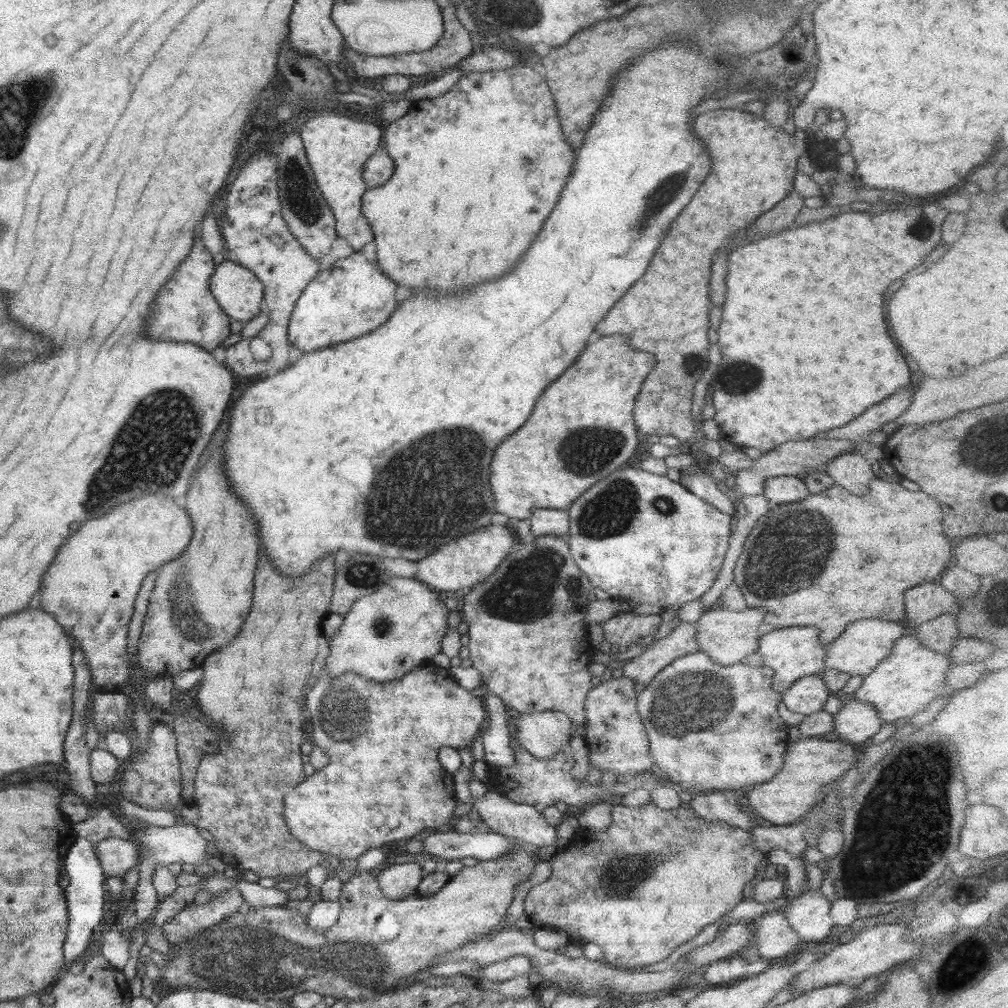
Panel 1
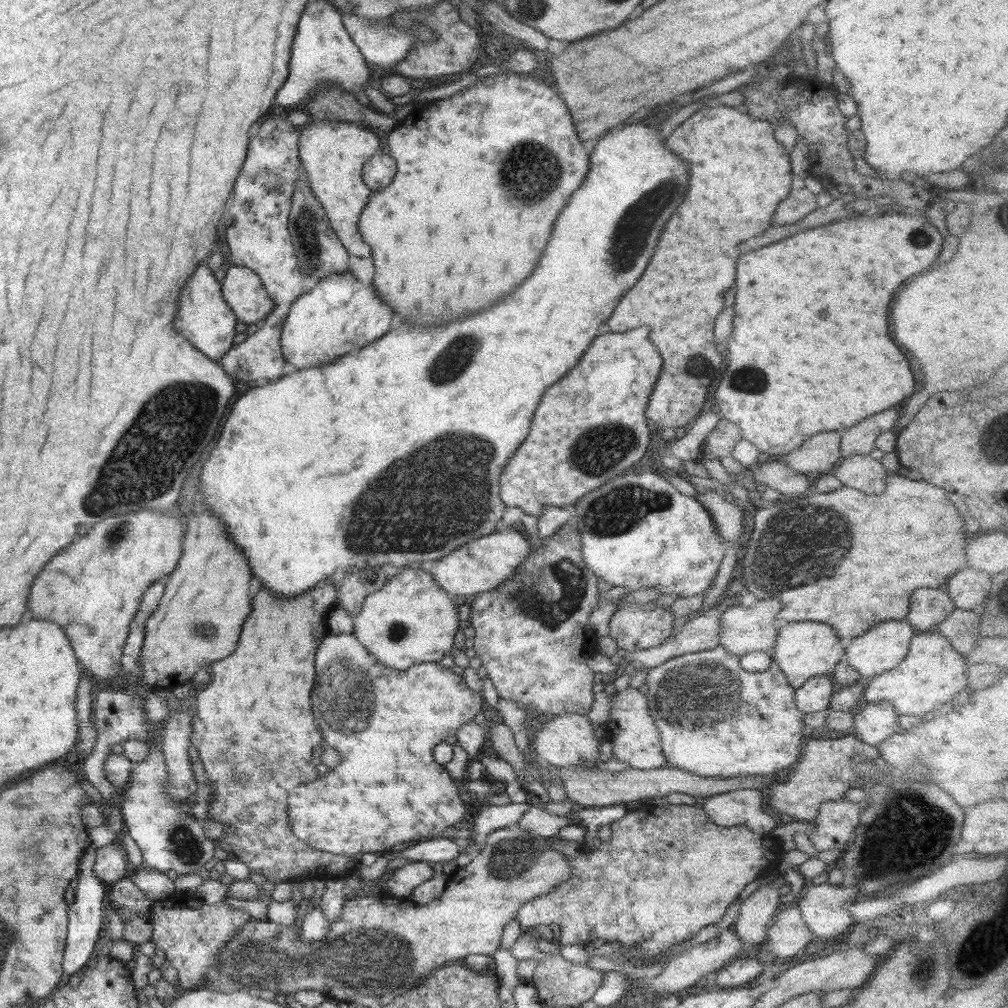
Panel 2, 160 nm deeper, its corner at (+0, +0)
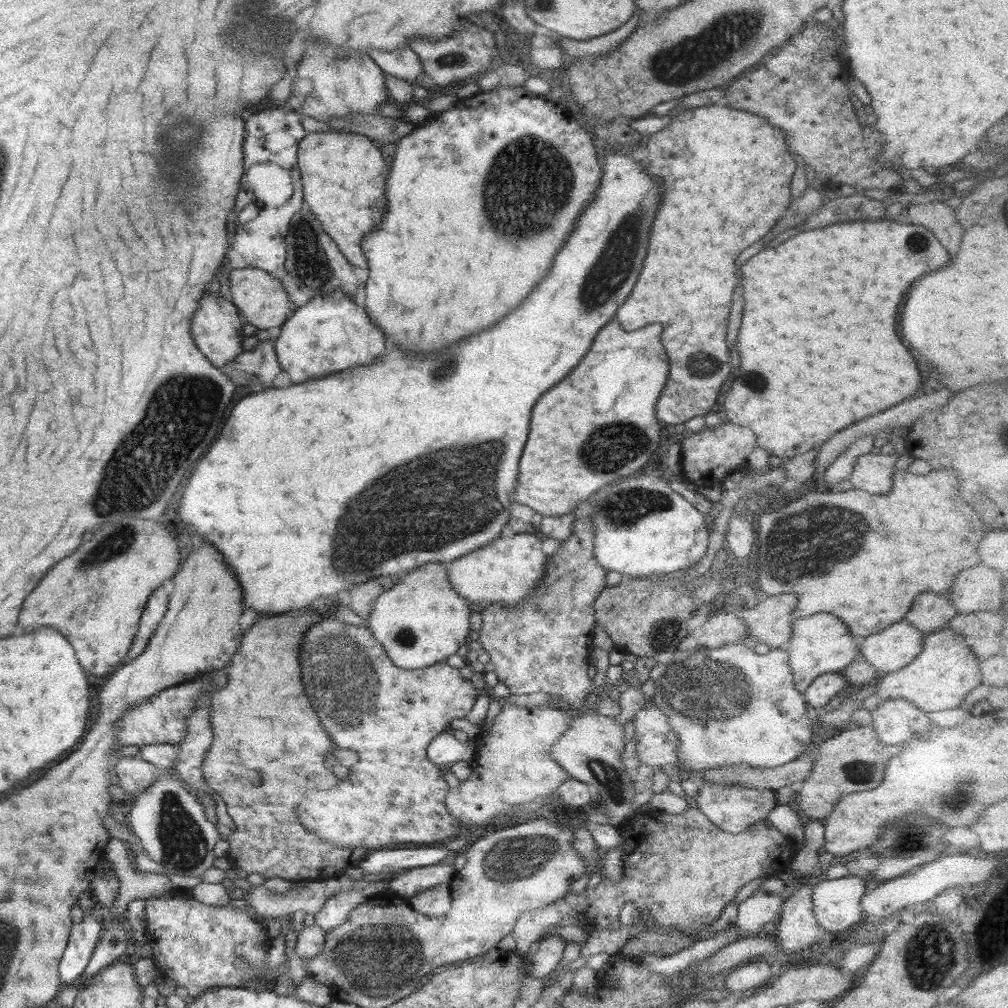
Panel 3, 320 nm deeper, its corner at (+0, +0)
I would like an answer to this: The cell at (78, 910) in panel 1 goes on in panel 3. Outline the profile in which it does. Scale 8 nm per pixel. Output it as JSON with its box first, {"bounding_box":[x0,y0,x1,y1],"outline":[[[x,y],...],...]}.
{"bounding_box":[60,908,103,986],"outline":[[[96,908],[92,914],[86,914],[80,924],[72,926],[68,946],[60,962],[60,980],[63,986],[72,984],[86,970],[96,943],[100,940],[103,926],[96,919],[95,911]]]}

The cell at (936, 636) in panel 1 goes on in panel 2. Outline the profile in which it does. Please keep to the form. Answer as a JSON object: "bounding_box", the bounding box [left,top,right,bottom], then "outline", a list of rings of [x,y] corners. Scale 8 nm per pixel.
{"bounding_box":[936,607,980,655],"outline":[[[958,607],[936,626],[936,633],[945,636],[956,652],[966,655],[972,652],[980,638],[980,616],[972,610]]]}

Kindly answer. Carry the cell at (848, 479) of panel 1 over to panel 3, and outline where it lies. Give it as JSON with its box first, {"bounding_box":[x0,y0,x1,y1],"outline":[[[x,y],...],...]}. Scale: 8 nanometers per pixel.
{"bounding_box":[849,453,897,494],"outline":[[[868,453],[856,459],[849,481],[854,489],[872,494],[888,494],[893,487],[893,474],[897,470],[897,455]]]}

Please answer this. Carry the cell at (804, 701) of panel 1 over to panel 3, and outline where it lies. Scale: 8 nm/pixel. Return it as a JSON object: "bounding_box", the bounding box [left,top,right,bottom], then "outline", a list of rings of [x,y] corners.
{"bounding_box":[804,673,846,710],"outline":[[[824,673],[815,678],[804,691],[806,702],[817,710],[825,710],[832,698],[844,690],[846,680],[842,673]]]}

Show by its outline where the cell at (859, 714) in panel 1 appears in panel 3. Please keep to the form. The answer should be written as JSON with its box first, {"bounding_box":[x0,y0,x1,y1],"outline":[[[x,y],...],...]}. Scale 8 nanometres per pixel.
{"bounding_box":[871,698,935,746],"outline":[[[905,698],[880,700],[871,715],[878,740],[889,746],[924,736],[935,726],[923,710]]]}

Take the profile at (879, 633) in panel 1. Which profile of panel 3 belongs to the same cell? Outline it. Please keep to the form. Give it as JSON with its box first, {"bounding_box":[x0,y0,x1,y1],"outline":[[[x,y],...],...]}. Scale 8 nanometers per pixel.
{"bounding_box":[859,620,926,675],"outline":[[[906,620],[896,621],[870,636],[859,640],[860,654],[875,668],[879,675],[896,672],[910,664],[923,649],[923,640],[926,634],[918,630]]]}

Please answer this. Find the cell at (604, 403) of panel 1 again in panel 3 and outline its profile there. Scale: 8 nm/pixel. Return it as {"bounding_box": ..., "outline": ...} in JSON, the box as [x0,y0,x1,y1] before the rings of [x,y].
{"bounding_box":[514,322,669,516],"outline":[[[608,322],[594,337],[588,354],[566,376],[568,380],[562,380],[540,396],[532,408],[530,436],[520,460],[518,486],[514,492],[516,502],[530,506],[542,516],[576,513],[576,506],[588,501],[590,496],[596,497],[596,492],[602,486],[640,470],[650,460],[660,444],[662,428],[656,418],[656,402],[669,380],[668,356],[660,344],[660,334],[660,324],[626,332],[618,322]]]}

